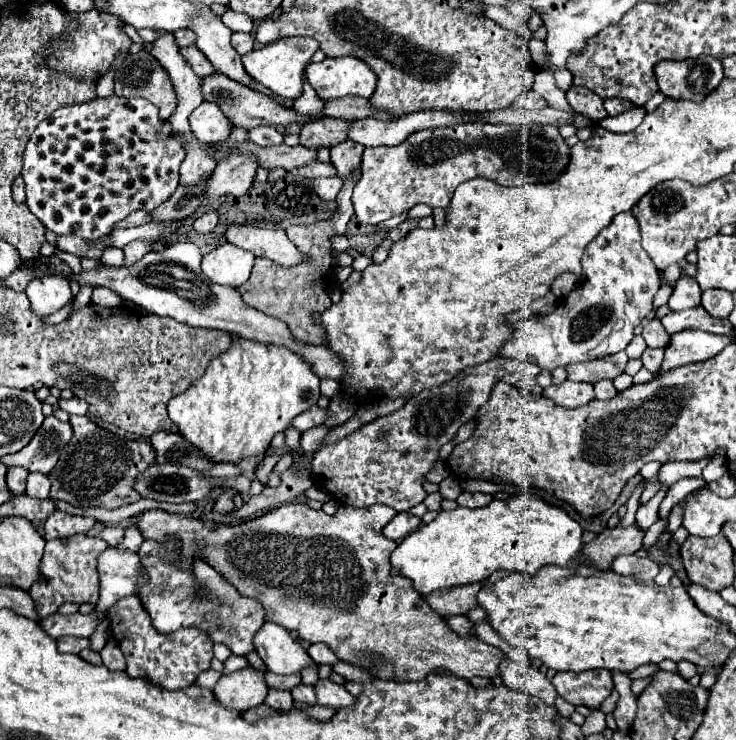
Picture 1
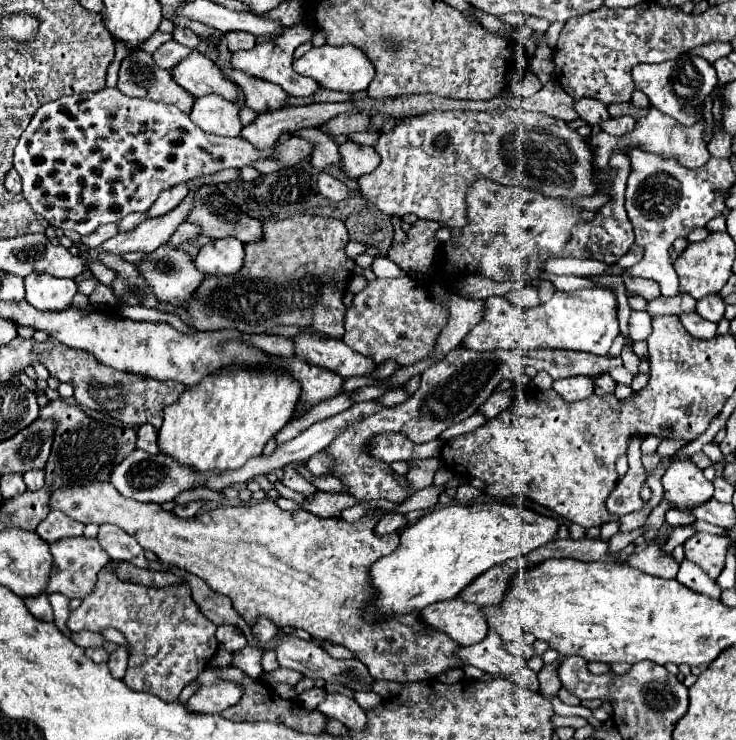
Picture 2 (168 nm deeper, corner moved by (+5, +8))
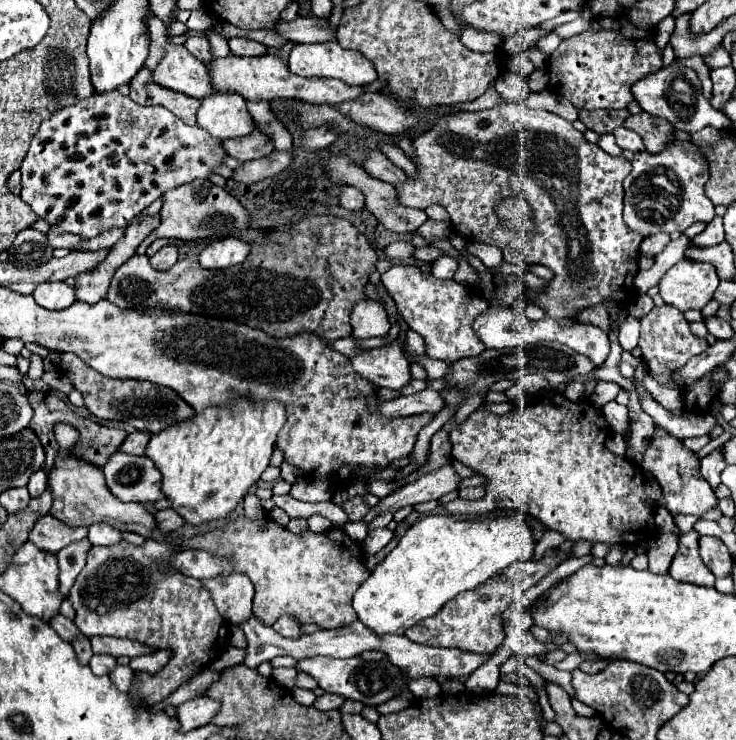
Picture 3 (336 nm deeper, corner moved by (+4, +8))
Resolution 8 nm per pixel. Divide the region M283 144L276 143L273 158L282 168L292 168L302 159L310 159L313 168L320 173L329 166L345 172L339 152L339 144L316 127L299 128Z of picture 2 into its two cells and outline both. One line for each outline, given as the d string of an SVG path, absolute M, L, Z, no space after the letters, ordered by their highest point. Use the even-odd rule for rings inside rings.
M316 127L299 128L299 130L290 132L290 134L308 140L313 146L309 159L313 168L316 168L318 172L326 171L329 166L345 172L339 152L340 145L332 137L330 138L323 133L322 130Z
M291 136L283 144L276 143L274 147L273 158L281 164L282 168L292 168L301 162L302 159L308 159L311 155L313 146L301 137Z

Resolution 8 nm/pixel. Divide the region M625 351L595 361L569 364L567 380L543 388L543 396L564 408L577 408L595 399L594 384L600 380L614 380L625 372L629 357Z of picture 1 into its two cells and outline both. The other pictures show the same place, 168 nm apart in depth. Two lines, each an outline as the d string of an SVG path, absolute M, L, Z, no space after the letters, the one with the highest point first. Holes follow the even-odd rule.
M625 351L611 354L611 357L597 358L595 361L569 364L566 367L569 381L596 384L600 380L614 380L625 372L629 357Z
M567 379L558 384L548 385L547 388L543 388L541 394L564 408L577 408L595 399L595 388L589 382Z

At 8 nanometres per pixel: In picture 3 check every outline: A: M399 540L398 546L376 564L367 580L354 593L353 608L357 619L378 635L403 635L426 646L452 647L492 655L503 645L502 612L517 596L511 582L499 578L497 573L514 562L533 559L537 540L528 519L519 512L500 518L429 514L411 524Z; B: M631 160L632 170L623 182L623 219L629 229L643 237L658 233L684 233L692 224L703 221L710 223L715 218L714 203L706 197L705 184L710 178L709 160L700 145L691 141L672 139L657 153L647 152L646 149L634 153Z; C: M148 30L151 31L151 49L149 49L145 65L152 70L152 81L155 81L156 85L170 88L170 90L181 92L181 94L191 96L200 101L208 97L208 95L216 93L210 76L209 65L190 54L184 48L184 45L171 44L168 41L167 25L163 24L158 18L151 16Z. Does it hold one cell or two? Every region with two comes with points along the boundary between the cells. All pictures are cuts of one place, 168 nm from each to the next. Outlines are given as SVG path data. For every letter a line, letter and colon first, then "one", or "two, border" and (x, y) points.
A: two, border (496, 575), (473, 589), (454, 595), (432, 615), (417, 621), (403, 635)
B: one
C: two, border (167, 40), (165, 53), (159, 64), (152, 70)

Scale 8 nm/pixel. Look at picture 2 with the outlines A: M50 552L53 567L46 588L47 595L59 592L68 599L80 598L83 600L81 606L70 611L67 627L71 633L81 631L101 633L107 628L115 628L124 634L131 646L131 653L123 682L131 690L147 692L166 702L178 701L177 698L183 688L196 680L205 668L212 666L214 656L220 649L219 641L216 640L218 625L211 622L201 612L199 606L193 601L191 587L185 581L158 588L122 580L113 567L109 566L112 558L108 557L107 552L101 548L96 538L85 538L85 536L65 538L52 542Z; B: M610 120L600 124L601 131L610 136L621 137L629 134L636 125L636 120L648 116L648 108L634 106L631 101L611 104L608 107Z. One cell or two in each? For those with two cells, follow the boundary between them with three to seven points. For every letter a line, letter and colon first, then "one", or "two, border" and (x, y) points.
A: two, border (108, 566), (104, 566), (96, 574), (94, 586), (82, 599)
B: two, border (610, 118), (630, 115), (635, 121)

